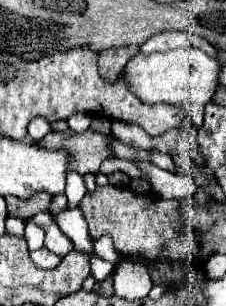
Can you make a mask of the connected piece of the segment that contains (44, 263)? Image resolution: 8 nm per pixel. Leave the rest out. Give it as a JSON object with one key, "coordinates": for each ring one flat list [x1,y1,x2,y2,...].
{"coordinates":[[48,249,30,251,30,257,32,257,32,261,34,261,38,267,42,267,42,269,54,269,54,267,58,267,58,263,62,261,60,255,56,255,56,253,48,251]]}

